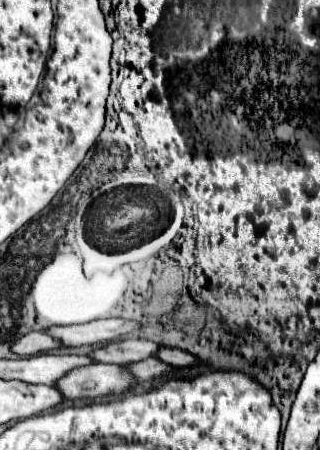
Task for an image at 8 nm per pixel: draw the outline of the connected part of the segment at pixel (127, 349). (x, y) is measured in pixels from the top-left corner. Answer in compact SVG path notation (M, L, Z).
M119 340L111 342L91 354L91 358L97 358L97 362L109 362L109 364L129 364L153 358L161 344L149 342L149 340Z

